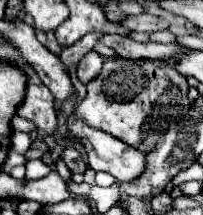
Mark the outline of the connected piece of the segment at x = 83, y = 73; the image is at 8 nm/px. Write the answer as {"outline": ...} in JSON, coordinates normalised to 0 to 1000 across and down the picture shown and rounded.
{"outline":[[[438,237],[399,284],[389,284],[389,312],[379,312],[379,367],[429,395],[438,377],[458,377],[488,340],[498,340],[498,312],[507,312],[507,265],[478,256],[468,237]]]}

